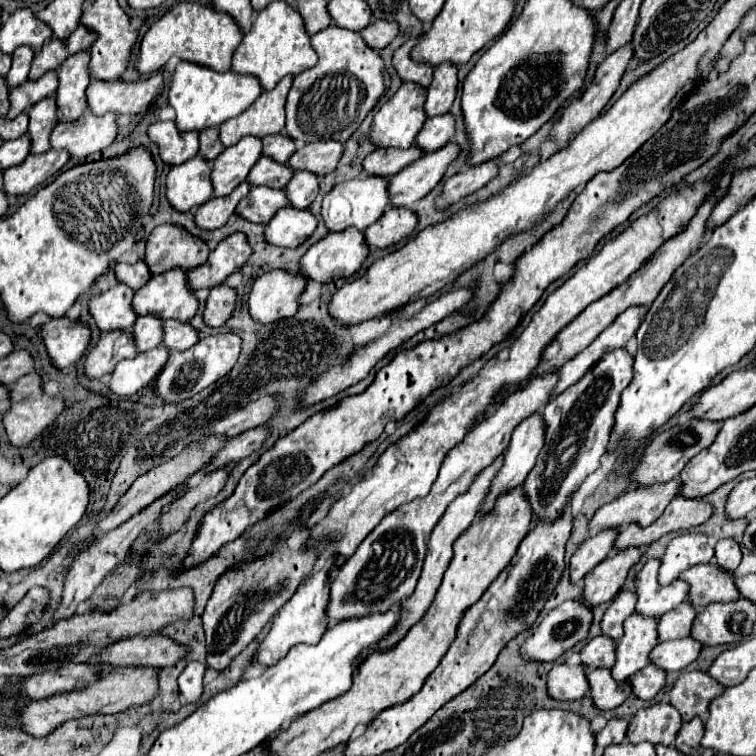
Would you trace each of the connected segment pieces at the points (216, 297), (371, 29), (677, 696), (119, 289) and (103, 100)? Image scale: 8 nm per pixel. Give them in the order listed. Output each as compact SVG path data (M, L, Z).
M217 285L211 289L209 297L207 297L207 307L205 307L205 321L211 327L221 327L229 321L229 317L233 315L237 303L237 291L229 285Z
M373 21L361 31L361 37L365 37L365 43L373 49L383 49L397 37L397 33L399 29L391 21Z
M685 671L669 691L669 703L681 713L683 721L693 719L695 715L707 717L709 701L725 691L723 685L717 685L707 671Z
M119 283L89 301L91 315L101 331L127 331L133 327L133 321L137 321L137 315L133 313L133 293L133 289Z
M153 73L147 79L139 79L139 81L91 81L91 85L87 87L87 101L89 101L89 109L95 115L103 115L103 113L145 113L155 99L159 97L159 93L163 91L163 75L161 73Z

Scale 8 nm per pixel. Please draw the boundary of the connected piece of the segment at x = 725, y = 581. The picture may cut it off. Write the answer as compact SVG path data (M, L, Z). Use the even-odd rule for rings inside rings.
M705 563L705 565L695 565L693 569L687 569L681 573L683 581L689 583L689 599L695 607L705 607L713 601L733 601L739 599L737 585L731 573L721 573L717 565Z

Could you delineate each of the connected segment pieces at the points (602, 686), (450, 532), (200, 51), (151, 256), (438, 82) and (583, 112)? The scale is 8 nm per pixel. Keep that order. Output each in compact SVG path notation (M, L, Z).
M595 669L589 671L589 685L591 685L591 699L599 709L615 709L619 707L631 693L629 687L621 687L613 681L609 669Z
M499 457L497 461L493 461L493 465L489 465L489 469L483 469L481 473L477 473L477 477L473 479L473 485L471 485L461 497L457 497L457 499L449 505L449 509L445 511L445 515L441 517L441 521L437 521L437 525L433 527L433 531L431 531L431 535L429 535L429 541L427 541L427 557L425 557L425 565L423 565L421 577L419 577L419 581L417 581L417 587L415 587L413 595L407 597L407 599L403 601L405 609L403 609L401 621L397 623L397 629L395 629L393 633L389 633L389 635L377 645L379 649L387 649L387 647L391 647L393 643L397 643L397 641L407 633L407 629L409 629L413 623L417 623L417 621L421 619L421 615L429 609L429 605L431 605L431 601L433 601L433 597L435 597L435 593L437 593L437 589L439 589L439 585L441 585L443 573L445 573L445 569L447 569L447 565L449 565L449 561L451 561L451 557L453 557L453 541L455 541L455 539L473 523L473 519L477 517L481 505L485 503L485 497L489 495L493 477L499 473L499 467L501 467L501 465L503 465L503 457Z
M181 1L171 7L159 21L155 21L141 41L141 53L137 59L139 73L153 73L159 71L173 55L193 61L199 65L207 65L217 71L231 69L231 57L237 45L243 41L241 27L237 21L229 17L225 11L217 11L211 5L201 5L197 1Z
M159 225L147 239L145 263L149 265L151 273L163 273L173 267L189 271L201 265L207 257L207 243L179 225Z
M437 65L431 85L427 87L425 111L429 117L447 113L457 97L459 67L457 65Z
M629 43L629 45L623 45L623 47L617 49L617 51L613 51L613 53L611 53L609 57L605 57L605 61L597 67L595 77L593 77L593 81L585 87L583 95L581 95L579 99L575 99L569 107L563 109L561 121L551 129L551 139L559 143L559 149L567 145L569 135L571 135L573 131L583 129L591 119L595 119L595 117L603 111L603 107L609 103L611 95L613 95L615 89L619 87L619 81L621 81L621 77L623 77L623 73L625 73L625 69L627 69L627 65L629 65L631 59L633 59L633 45L631 45L631 43Z

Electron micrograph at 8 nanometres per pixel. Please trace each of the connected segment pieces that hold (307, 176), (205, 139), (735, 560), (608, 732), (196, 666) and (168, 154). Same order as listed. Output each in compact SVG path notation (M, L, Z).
M295 173L289 185L285 187L289 205L297 209L307 209L315 197L319 195L319 177L313 177L313 173Z
M205 129L205 133L201 133L201 155L207 161L213 161L225 147L221 145L221 137L219 137L219 129Z
M733 537L717 541L717 545L715 545L715 559L717 559L719 567L723 567L725 571L733 573L737 569L737 565L741 563L739 543Z
M613 717L605 725L605 729L597 733L595 739L597 739L597 745L599 747L607 747L611 743L621 743L625 739L625 733L627 733L627 721Z
M191 661L185 671L179 675L179 691L187 699L187 703L197 703L203 695L203 675L205 665L199 661Z
M157 121L149 127L149 137L159 145L161 159L169 165L185 163L197 155L199 133L181 133L173 121Z

